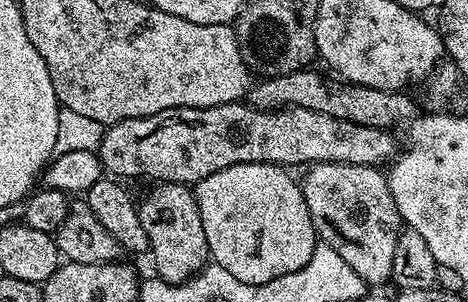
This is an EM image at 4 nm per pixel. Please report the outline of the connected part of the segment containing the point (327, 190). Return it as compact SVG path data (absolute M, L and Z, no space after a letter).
M322 162L311 165L302 179L304 201L316 228L316 235L323 243L338 250L339 256L362 278L365 285L384 286L392 279L394 266L394 249L398 247L398 238L402 231L402 221L398 206L394 202L394 194L390 194L388 177L379 167L358 166L346 162Z

